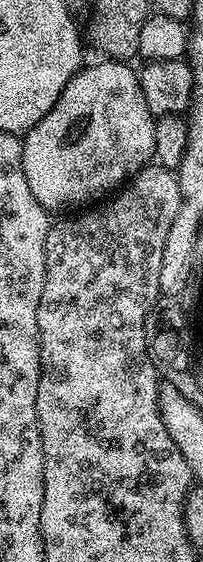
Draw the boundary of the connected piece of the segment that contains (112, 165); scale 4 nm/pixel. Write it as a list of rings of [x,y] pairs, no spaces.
[[[108,58],[102,61],[102,64],[93,64],[90,68],[88,65],[76,72],[71,82],[63,86],[63,94],[59,94],[55,106],[51,106],[49,113],[30,132],[24,133],[21,145],[23,174],[27,174],[31,194],[35,194],[47,210],[77,210],[104,201],[153,160],[155,117],[147,106],[147,98],[143,98],[140,75],[134,69],[132,72],[128,63]]]

